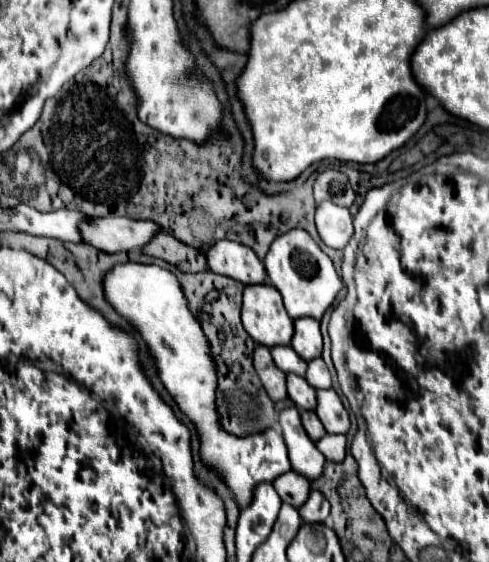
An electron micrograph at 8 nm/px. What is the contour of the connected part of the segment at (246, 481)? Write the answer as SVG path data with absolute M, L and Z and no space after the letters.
M127 262L123 266L115 266L105 276L103 284L105 298L111 300L111 306L141 332L155 358L161 382L175 398L177 406L193 420L201 438L203 462L219 472L219 476L235 492L239 506L245 508L251 502L253 488L257 484L273 482L279 474L291 470L283 436L269 428L259 434L233 438L219 426L219 416L215 410L217 376L215 364L209 356L207 338L203 338L199 320L189 312L185 294L169 270Z

